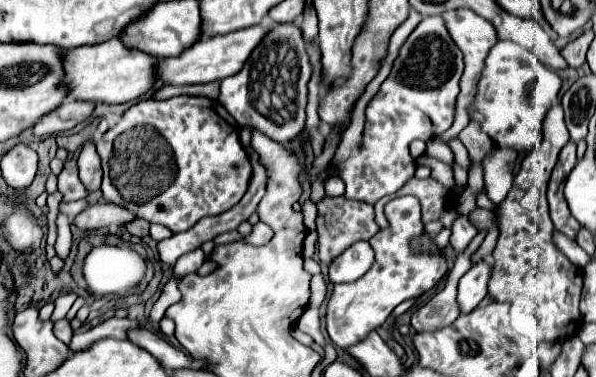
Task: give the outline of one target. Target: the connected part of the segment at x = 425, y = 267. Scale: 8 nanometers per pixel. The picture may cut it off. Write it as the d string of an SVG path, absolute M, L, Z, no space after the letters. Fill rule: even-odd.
M400 196L386 204L386 218L390 226L380 230L372 240L376 252L374 266L356 282L336 284L326 310L326 332L334 344L340 348L350 348L352 344L364 340L364 336L376 330L392 314L392 310L408 300L418 298L438 284L446 274L446 260L438 254L416 254L412 250L412 238L424 234L424 224L420 220L420 202L414 196Z

